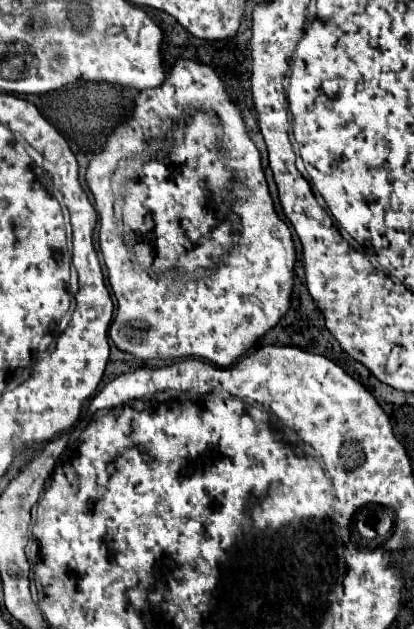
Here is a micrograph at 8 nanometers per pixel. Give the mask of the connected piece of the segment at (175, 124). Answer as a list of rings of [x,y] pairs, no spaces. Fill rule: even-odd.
[[[184,59],[184,61],[178,61],[178,63],[176,63],[176,65],[174,65],[174,67],[172,67],[172,71],[170,71],[170,73],[168,73],[168,77],[166,77],[166,81],[164,81],[164,85],[162,85],[162,87],[158,87],[158,89],[146,89],[146,91],[140,91],[140,95],[138,95],[138,97],[136,97],[136,109],[134,109],[134,117],[132,117],[132,121],[130,121],[130,123],[124,123],[124,125],[120,125],[120,127],[118,127],[118,129],[116,129],[116,131],[113,131],[113,132],[112,132],[112,133],[110,133],[110,134],[109,134],[109,136],[108,136],[108,139],[107,139],[107,141],[106,141],[106,143],[105,143],[105,144],[104,144],[104,145],[103,145],[103,146],[102,146],[102,147],[100,147],[100,148],[99,148],[99,149],[97,149],[97,150],[96,150],[96,151],[94,151],[94,159],[92,159],[92,161],[90,161],[90,165],[88,165],[88,171],[86,171],[86,183],[88,183],[88,187],[90,187],[90,191],[92,191],[92,193],[94,193],[94,201],[96,201],[96,211],[98,211],[98,215],[100,215],[100,249],[102,249],[102,253],[104,253],[104,263],[106,263],[106,269],[108,269],[108,281],[110,281],[110,287],[112,287],[112,291],[114,291],[114,297],[116,297],[116,301],[118,301],[118,311],[116,311],[116,317],[114,317],[114,321],[112,321],[112,325],[110,325],[110,339],[112,339],[112,341],[114,341],[114,343],[116,343],[116,347],[118,347],[118,349],[122,349],[122,351],[128,351],[128,353],[132,353],[132,355],[136,355],[136,357],[138,357],[138,359],[142,359],[142,361],[148,361],[148,359],[156,359],[156,357],[160,357],[160,359],[170,359],[170,357],[186,357],[186,355],[196,355],[196,357],[202,357],[202,359],[208,359],[208,361],[212,361],[212,363],[216,363],[216,365],[220,365],[220,367],[228,367],[228,365],[232,365],[232,363],[234,363],[234,361],[236,361],[236,359],[238,359],[238,357],[240,357],[240,355],[242,355],[242,353],[244,353],[244,351],[248,351],[248,349],[250,349],[250,347],[252,347],[252,345],[254,345],[254,343],[256,343],[256,339],[258,339],[258,337],[262,337],[262,335],[264,335],[264,333],[266,333],[266,331],[268,331],[268,329],[272,329],[272,327],[274,327],[274,325],[276,325],[276,323],[278,323],[278,321],[280,321],[280,317],[282,317],[282,315],[284,315],[284,313],[286,313],[286,311],[288,311],[288,305],[290,305],[290,291],[292,291],[292,271],[294,271],[294,261],[296,261],[296,253],[294,253],[294,243],[292,243],[292,233],[290,233],[290,229],[288,229],[288,225],[286,225],[286,223],[284,223],[284,221],[282,221],[282,219],[280,219],[280,217],[278,217],[278,213],[276,213],[276,209],[274,209],[274,201],[272,201],[272,195],[270,195],[270,191],[268,191],[268,183],[266,183],[266,177],[264,177],[264,171],[262,171],[262,165],[260,165],[260,151],[258,151],[258,149],[256,149],[256,145],[254,145],[254,143],[252,143],[252,139],[250,139],[250,137],[248,137],[248,135],[246,135],[246,131],[244,131],[244,121],[242,121],[242,115],[240,115],[240,111],[238,111],[238,109],[236,109],[236,105],[234,105],[234,101],[232,101],[232,99],[230,99],[230,97],[228,97],[228,93],[226,93],[226,89],[224,89],[224,83],[222,83],[222,79],[220,79],[220,77],[218,77],[218,75],[216,75],[216,71],[214,71],[214,69],[212,69],[212,67],[210,67],[210,65],[202,65],[202,63],[196,63],[196,61],[188,61],[188,59]],[[168,131],[170,131],[170,133],[172,133],[172,137],[174,137],[174,141],[176,141],[176,145],[174,145],[174,147],[172,147],[172,149],[170,149],[170,153],[168,153],[168,157],[170,157],[170,161],[168,161],[168,165],[166,165],[166,161],[160,161],[160,159],[156,159],[156,161],[150,161],[150,163],[144,163],[144,165],[141,165],[141,164],[139,164],[139,160],[138,160],[138,159],[137,159],[137,160],[136,160],[136,163],[133,163],[133,164],[131,164],[131,165],[130,165],[130,164],[129,164],[129,163],[127,163],[127,162],[126,162],[126,160],[122,160],[122,161],[120,161],[120,159],[130,159],[130,157],[134,157],[134,155],[139,155],[139,154],[141,154],[141,153],[143,153],[143,152],[144,152],[144,151],[146,151],[146,150],[147,150],[147,149],[148,149],[148,148],[149,148],[149,143],[150,143],[150,141],[166,141],[166,133],[168,133]],[[220,151],[224,151],[224,155],[228,155],[228,159],[230,159],[230,161],[236,161],[236,159],[240,159],[240,161],[242,161],[242,167],[240,167],[240,187],[236,187],[236,191],[232,191],[232,207],[230,207],[230,211],[228,211],[228,201],[222,201],[222,199],[220,199],[220,197],[218,197],[218,191],[222,191],[222,189],[224,189],[224,187],[228,187],[228,189],[230,189],[230,187],[232,187],[232,185],[230,185],[230,183],[232,183],[232,181],[234,181],[234,177],[236,177],[236,175],[234,175],[234,171],[232,171],[232,165],[230,165],[230,161],[228,161],[228,159],[224,159],[224,157],[222,157],[222,153],[220,153]],[[123,206],[124,206],[124,223],[123,223],[123,225],[120,225],[120,226],[121,226],[121,228],[124,228],[124,229],[131,229],[131,230],[132,230],[132,231],[134,231],[134,232],[135,232],[135,234],[136,234],[136,240],[137,240],[137,243],[136,243],[136,244],[135,244],[135,246],[134,246],[134,251],[136,251],[136,255],[134,255],[134,253],[130,253],[130,249],[128,249],[128,247],[126,247],[126,243],[124,243],[124,241],[122,241],[122,231],[120,231],[120,229],[118,229],[118,218],[119,218],[119,219],[120,219],[120,215],[121,215],[121,220],[122,220],[122,211],[123,211]],[[222,209],[224,209],[224,211],[228,211],[228,215],[224,215],[224,217],[222,217],[222,215],[220,215],[220,211],[222,211]],[[232,211],[236,211],[236,219],[240,219],[240,223],[236,223],[236,227],[234,227],[234,225],[232,225],[232,219],[234,219],[234,217],[232,217]]]

